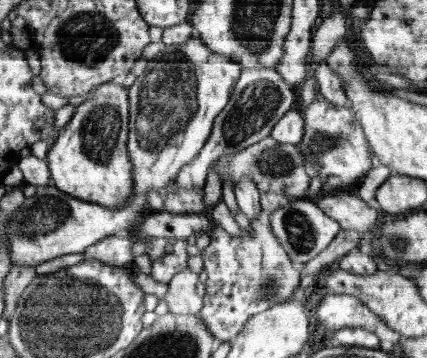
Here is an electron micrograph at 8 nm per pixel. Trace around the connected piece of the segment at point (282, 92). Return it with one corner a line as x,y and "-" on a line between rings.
244,68
240,73
232,98
223,112
217,117
217,125
213,125
213,137
209,137
209,145
204,145
198,156
191,163
181,169
181,177
177,178
170,188
201,188
205,185
209,169
222,157
231,156
244,151
249,145
257,143
271,136
271,131
279,119
290,111
297,94
283,81
276,68

